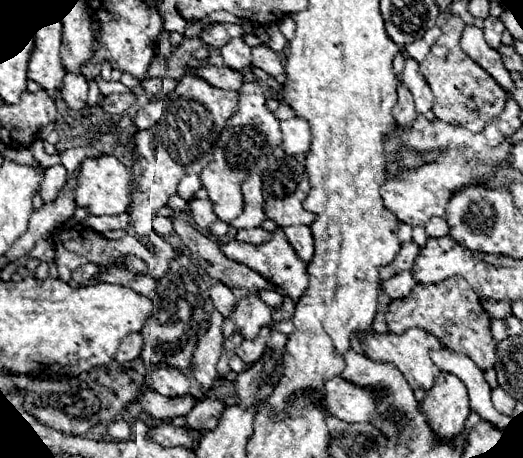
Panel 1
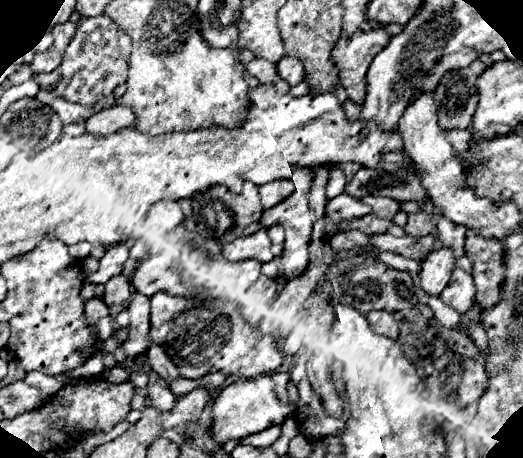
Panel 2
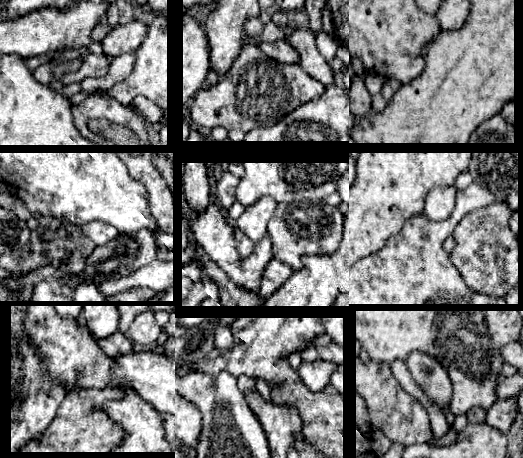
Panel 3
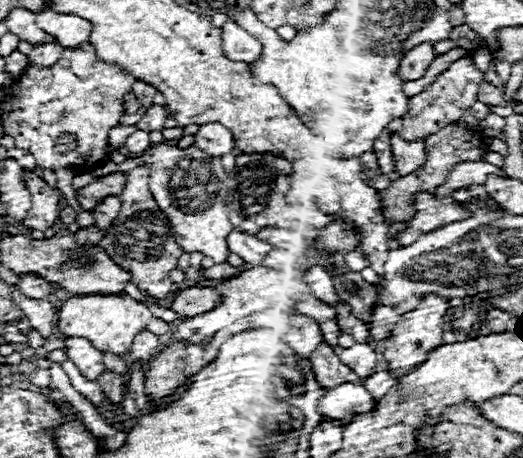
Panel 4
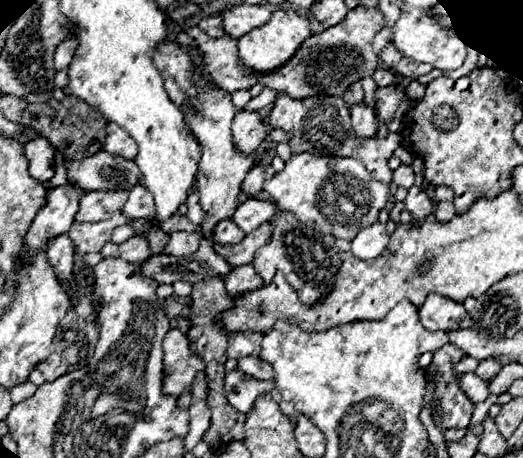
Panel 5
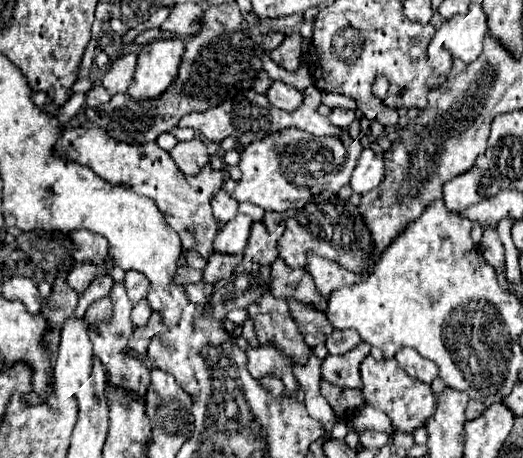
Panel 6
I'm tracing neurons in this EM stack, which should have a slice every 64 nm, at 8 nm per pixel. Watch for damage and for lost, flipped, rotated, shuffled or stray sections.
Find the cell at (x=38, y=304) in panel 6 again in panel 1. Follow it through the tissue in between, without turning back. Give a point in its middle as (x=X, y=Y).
(x=154, y=404)

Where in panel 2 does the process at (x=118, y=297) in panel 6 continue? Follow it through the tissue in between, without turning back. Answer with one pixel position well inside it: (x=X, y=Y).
(x=419, y=223)

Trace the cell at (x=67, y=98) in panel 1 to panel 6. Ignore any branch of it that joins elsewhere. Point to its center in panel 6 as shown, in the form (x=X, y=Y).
(x=187, y=18)

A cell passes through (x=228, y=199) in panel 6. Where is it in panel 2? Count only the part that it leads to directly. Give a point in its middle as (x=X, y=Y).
(x=262, y=291)

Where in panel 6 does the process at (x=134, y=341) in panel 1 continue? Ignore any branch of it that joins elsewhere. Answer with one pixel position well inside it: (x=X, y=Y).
(x=92, y=247)

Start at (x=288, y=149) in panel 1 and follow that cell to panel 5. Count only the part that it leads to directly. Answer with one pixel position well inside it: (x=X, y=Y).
(x=369, y=244)

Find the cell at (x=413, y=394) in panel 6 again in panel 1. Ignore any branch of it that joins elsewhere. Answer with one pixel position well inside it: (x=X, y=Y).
(x=493, y=276)

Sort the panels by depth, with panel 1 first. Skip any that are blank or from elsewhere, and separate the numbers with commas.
1, 2, 3, 4, 5, 6

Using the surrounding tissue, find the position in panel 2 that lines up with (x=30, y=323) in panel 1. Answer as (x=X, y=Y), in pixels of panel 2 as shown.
(x=388, y=436)

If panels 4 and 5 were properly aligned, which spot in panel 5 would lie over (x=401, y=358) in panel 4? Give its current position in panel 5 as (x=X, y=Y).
(x=73, y=273)

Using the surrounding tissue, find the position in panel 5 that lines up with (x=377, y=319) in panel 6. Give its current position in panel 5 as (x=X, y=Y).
(x=298, y=370)

